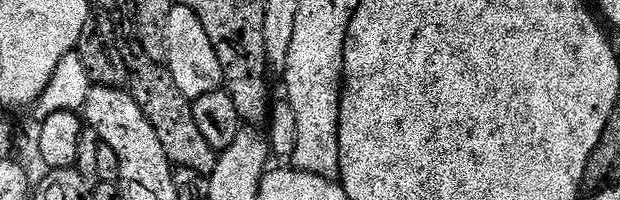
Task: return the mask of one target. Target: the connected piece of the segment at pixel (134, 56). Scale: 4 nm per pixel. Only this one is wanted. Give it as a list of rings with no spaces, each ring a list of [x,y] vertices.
[[[136,42],[122,43],[121,53],[125,56],[129,71],[128,91],[143,110],[147,122],[155,126],[155,134],[159,134],[163,154],[167,154],[170,164],[177,168],[195,170],[207,177],[212,176],[219,153],[210,146],[207,138],[203,138],[203,133],[195,122],[193,105],[179,90],[179,86],[175,86],[175,78],[171,78],[168,67],[151,62],[143,46]]]

